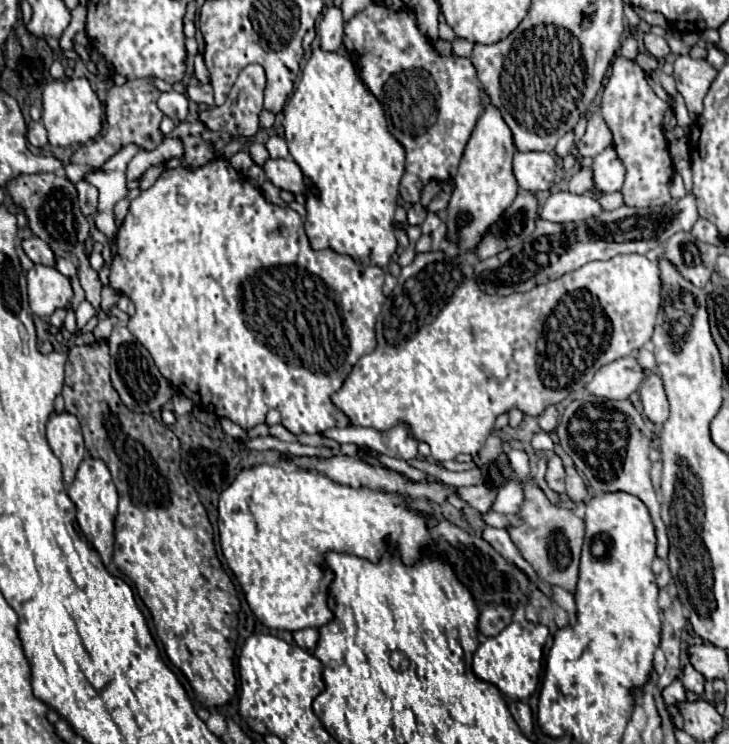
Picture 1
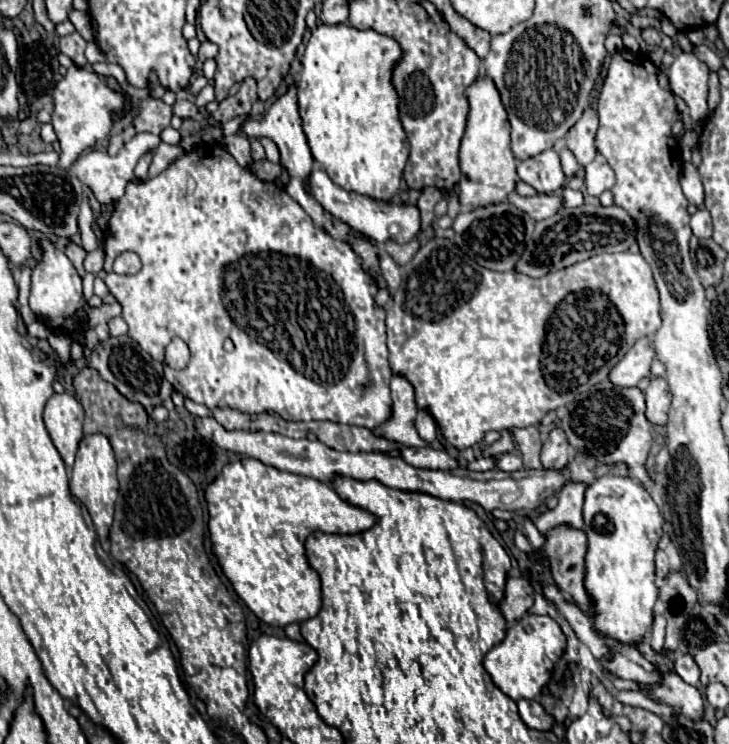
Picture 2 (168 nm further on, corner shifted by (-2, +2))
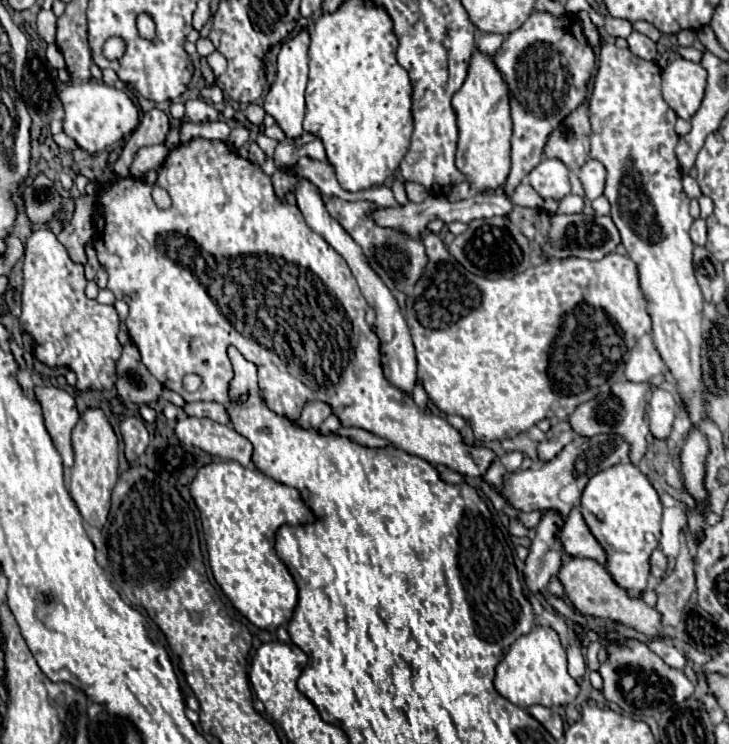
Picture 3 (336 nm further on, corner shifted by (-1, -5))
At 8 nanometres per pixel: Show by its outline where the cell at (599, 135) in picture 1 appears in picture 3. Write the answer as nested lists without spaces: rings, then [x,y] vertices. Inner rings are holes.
[[[588,105],[578,107],[570,119],[562,121],[562,127],[550,135],[550,143],[546,143],[546,157],[560,159],[568,169],[578,171],[590,155],[590,119],[588,119]]]

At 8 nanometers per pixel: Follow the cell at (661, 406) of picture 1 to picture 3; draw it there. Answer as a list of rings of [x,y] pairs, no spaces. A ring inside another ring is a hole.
[[[654,389],[650,399],[650,409],[648,409],[650,433],[658,439],[666,439],[670,435],[676,411],[678,411],[678,403],[674,395],[664,389]]]

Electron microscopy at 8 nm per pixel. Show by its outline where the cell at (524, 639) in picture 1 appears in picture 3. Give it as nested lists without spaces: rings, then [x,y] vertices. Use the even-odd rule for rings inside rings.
[[[534,625],[530,633],[518,637],[510,645],[504,659],[496,665],[494,687],[504,699],[508,699],[510,703],[522,709],[536,705],[536,703],[544,707],[568,705],[578,695],[578,685],[568,675],[566,651],[560,645],[558,633],[552,627],[542,627],[542,625]]]

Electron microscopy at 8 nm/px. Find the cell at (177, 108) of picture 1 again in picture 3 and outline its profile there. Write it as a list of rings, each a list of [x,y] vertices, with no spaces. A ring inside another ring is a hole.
[[[194,99],[194,101],[186,101],[186,119],[192,123],[208,123],[208,121],[216,121],[218,119],[218,111],[206,103],[204,99]]]

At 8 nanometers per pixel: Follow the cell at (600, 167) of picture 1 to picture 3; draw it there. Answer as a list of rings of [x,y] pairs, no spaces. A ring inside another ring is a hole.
[[[588,159],[586,165],[580,169],[578,173],[580,181],[582,181],[582,187],[586,191],[586,199],[596,199],[604,193],[604,183],[606,183],[606,169],[602,167],[600,161],[594,161],[594,159]]]

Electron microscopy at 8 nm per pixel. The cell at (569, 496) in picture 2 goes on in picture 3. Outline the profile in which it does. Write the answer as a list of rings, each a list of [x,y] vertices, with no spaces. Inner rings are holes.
[[[572,509],[570,515],[564,517],[564,525],[560,527],[558,539],[560,539],[560,543],[568,555],[590,557],[598,563],[606,561],[604,549],[600,547],[600,543],[594,539],[590,529],[586,527],[586,523],[580,515],[580,509]]]

